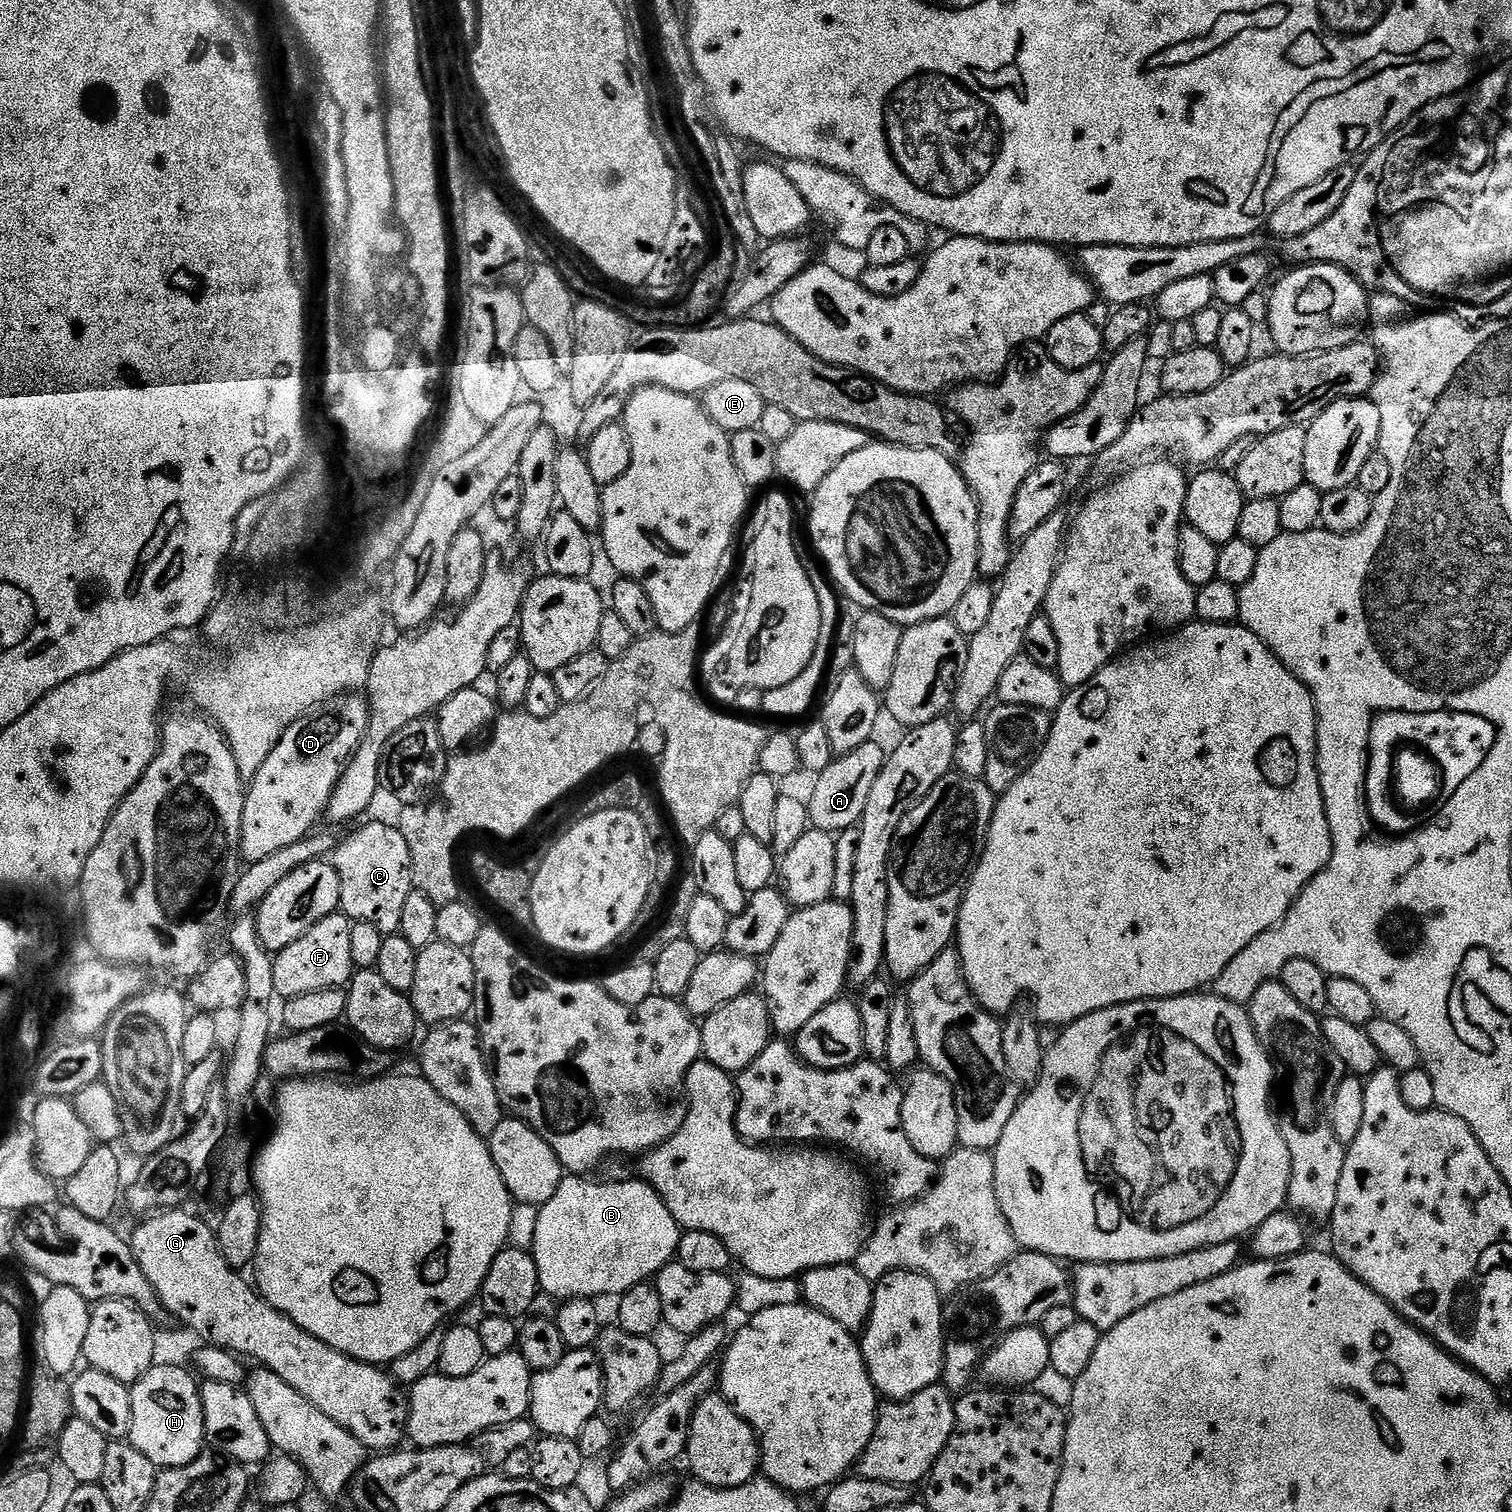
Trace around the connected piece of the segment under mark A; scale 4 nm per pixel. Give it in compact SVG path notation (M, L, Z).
M869 742L858 746L853 752L837 755L832 764L820 772L814 798L807 805L811 827L839 834L859 825L866 810L866 798L870 798L870 790L874 790L874 782L883 770L886 759L886 748L876 743Z

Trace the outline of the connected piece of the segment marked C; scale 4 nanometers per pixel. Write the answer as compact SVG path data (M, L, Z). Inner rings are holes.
M364 824L357 832L349 834L345 840L341 839L331 853L330 862L336 868L340 883L340 906L349 920L361 920L374 926L379 932L396 934L400 931L402 922L402 906L406 898L414 890L412 883L412 859L410 846L406 846L406 838L400 833L399 827L388 824Z

